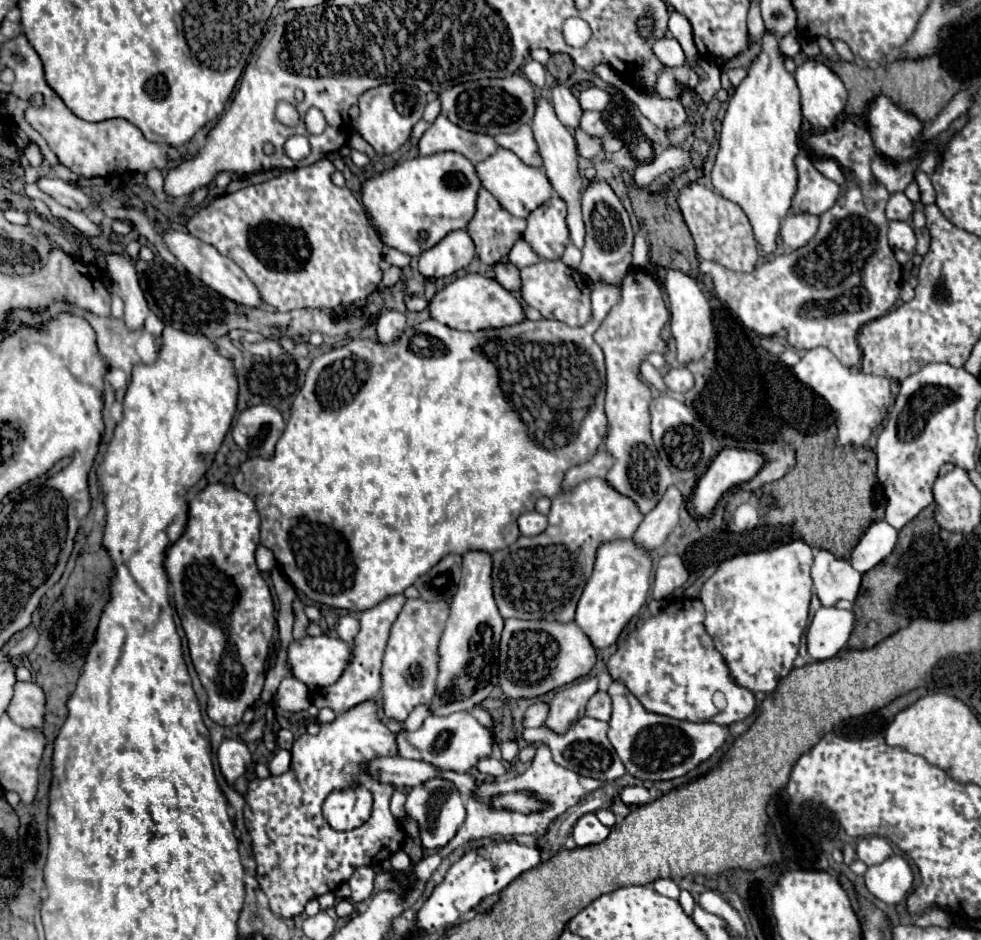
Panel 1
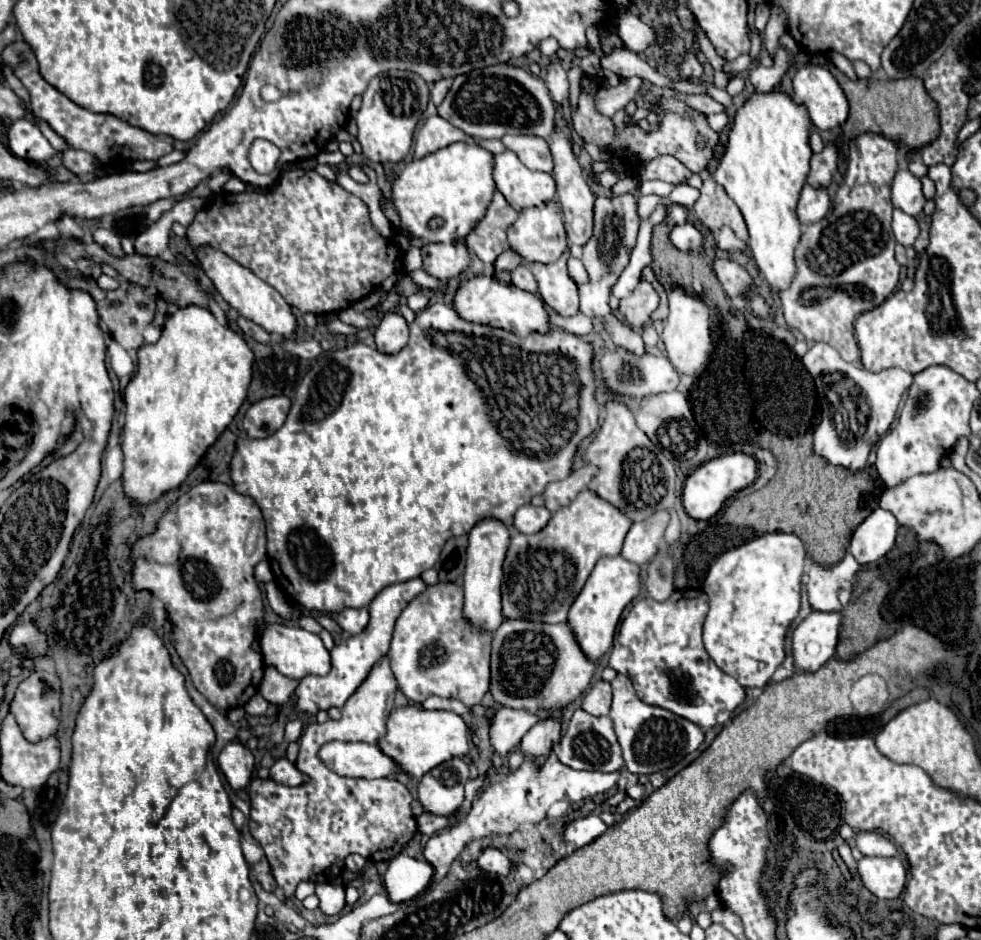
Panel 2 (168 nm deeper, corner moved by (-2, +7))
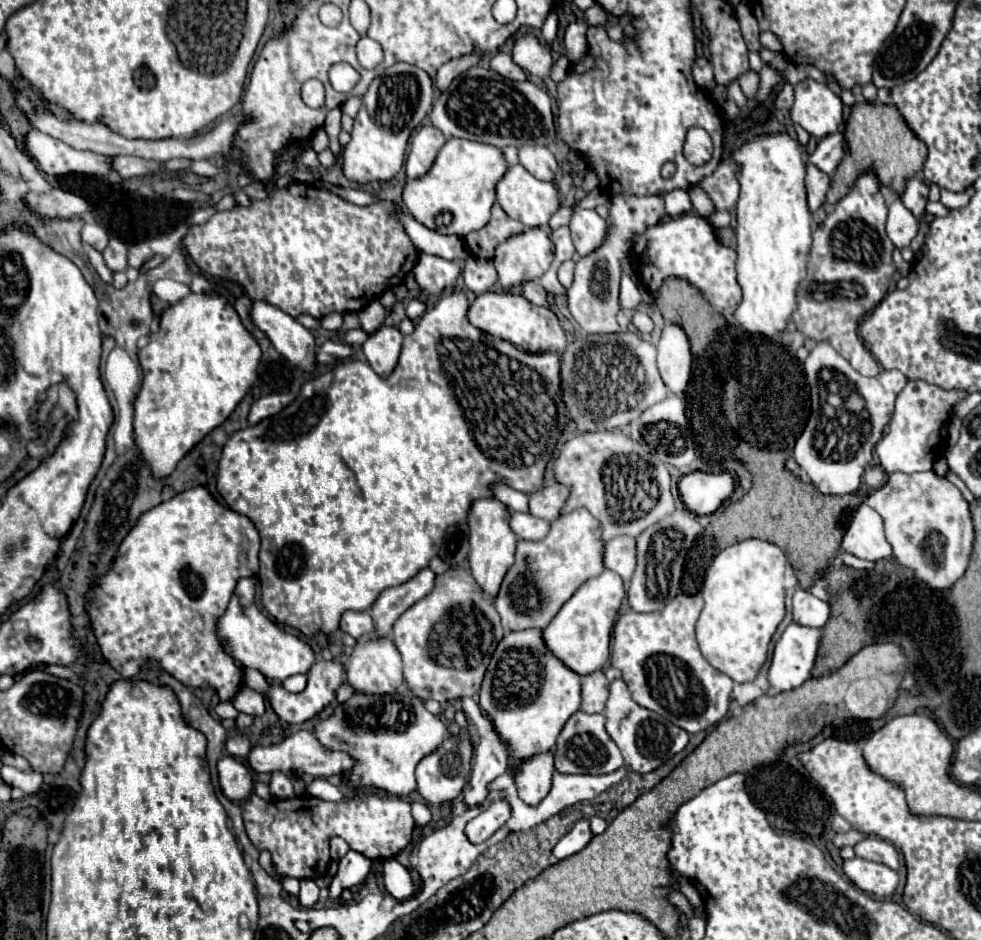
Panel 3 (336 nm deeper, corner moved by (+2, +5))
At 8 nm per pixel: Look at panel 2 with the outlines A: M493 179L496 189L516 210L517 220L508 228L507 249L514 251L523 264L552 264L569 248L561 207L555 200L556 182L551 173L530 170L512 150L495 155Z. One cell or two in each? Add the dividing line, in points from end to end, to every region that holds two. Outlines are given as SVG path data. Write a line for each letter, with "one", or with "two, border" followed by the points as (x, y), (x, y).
A: two, border (554, 200), (543, 203), (540, 206), (524, 208), (518, 214)

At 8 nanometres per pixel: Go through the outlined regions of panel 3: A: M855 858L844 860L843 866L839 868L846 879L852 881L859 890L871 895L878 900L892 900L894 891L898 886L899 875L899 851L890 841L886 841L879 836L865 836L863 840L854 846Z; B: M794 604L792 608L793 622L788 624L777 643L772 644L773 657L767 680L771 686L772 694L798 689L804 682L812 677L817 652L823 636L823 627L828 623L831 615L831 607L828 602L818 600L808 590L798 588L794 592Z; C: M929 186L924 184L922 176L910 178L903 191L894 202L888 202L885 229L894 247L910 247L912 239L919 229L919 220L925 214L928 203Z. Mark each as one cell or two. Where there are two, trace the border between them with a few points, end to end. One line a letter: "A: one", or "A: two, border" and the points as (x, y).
A: two, border (856, 857), (884, 863), (896, 871)
B: two, border (793, 621), (801, 625), (822, 627)
C: two, border (896, 197), (906, 208), (918, 220)

